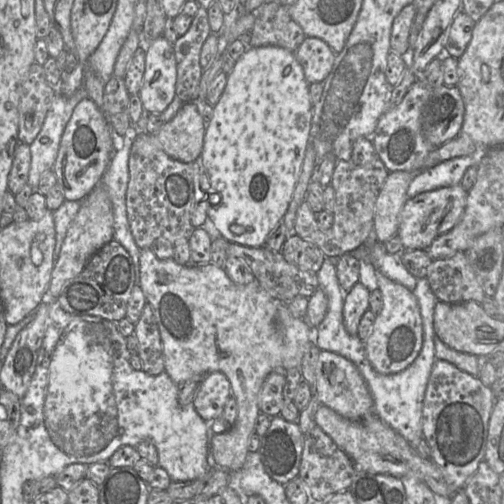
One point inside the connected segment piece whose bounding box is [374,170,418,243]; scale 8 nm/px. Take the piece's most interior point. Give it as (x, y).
(393, 195)

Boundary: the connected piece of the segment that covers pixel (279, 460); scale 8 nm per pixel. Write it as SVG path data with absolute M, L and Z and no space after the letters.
M273 416L258 450L267 474L285 486L299 476L302 450L303 436L298 422Z

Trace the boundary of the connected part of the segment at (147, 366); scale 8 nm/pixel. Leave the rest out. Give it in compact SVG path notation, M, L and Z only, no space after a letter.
M146 302L139 320L135 323L134 334L138 340L138 356L142 370L149 375L165 371L163 347L153 309Z

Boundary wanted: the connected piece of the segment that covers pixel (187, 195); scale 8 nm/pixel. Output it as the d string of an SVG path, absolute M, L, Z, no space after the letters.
M140 132L131 147L128 161L129 181L126 192L126 211L129 227L139 249L151 248L158 239L174 244L179 239L188 239L195 229L191 224L194 204L194 186L191 163L171 158L163 149L155 134Z

